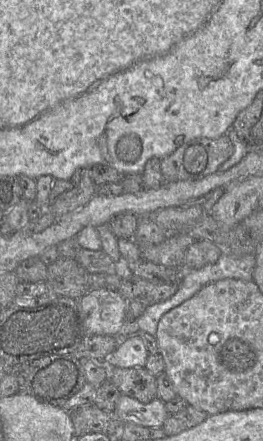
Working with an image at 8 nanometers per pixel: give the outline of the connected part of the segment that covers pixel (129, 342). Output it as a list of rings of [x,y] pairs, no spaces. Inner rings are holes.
[[[137,333],[120,339],[117,348],[108,357],[105,365],[108,368],[144,367],[148,355],[149,352]]]

